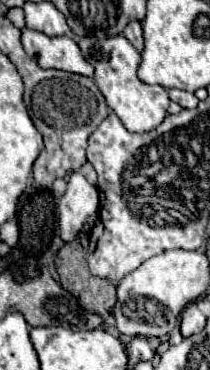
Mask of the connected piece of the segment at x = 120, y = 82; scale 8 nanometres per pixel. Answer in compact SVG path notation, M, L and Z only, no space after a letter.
M116 34L110 38L84 36L78 40L78 46L84 58L96 68L94 82L104 94L108 106L116 112L116 116L130 132L150 132L164 120L170 104L168 92L160 86L150 86L138 80L136 70L140 64L140 52L126 40L124 34Z

